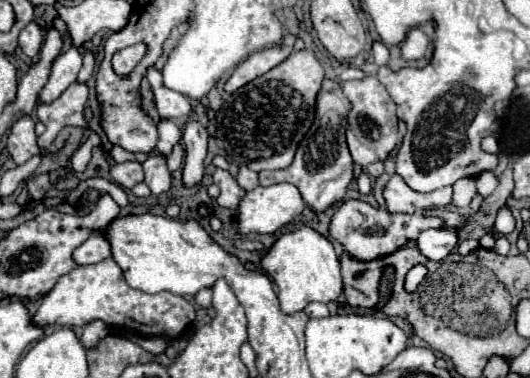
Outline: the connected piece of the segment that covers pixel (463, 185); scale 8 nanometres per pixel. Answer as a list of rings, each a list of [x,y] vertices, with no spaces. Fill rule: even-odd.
[[[460,178],[452,188],[454,188],[452,202],[456,206],[468,206],[472,202],[472,198],[476,196],[476,180],[474,178]]]

